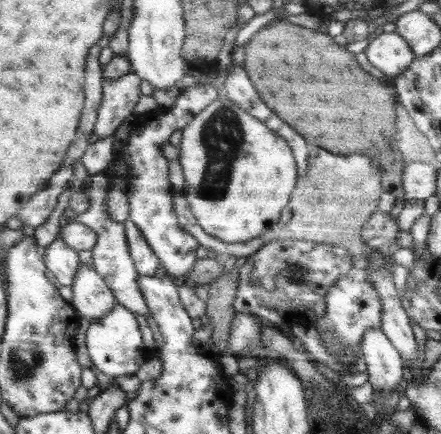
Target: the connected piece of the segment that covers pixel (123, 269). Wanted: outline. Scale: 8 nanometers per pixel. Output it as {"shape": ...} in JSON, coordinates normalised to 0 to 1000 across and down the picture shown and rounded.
{"shape":[[[220,408],[202,417],[197,452],[204,459],[206,477],[188,493],[163,493],[154,488],[154,516],[179,514],[211,528],[220,541],[218,565],[209,571],[211,615],[215,624],[234,638],[247,666],[256,673],[263,700],[279,703],[302,724],[320,724],[331,735],[340,730],[329,694],[315,671],[311,657],[311,620],[306,620],[304,601],[293,583],[288,567],[281,521],[277,514],[265,514],[252,498],[245,495],[238,477],[234,477],[236,456],[245,435],[247,417],[243,408]]]}

